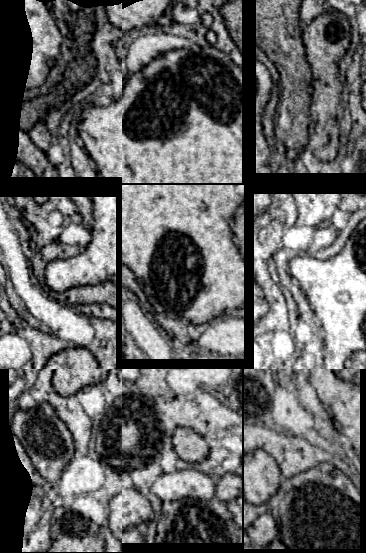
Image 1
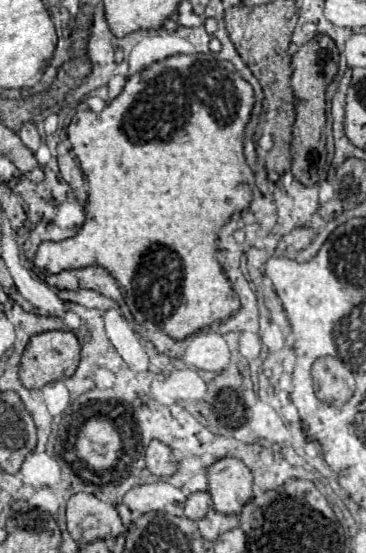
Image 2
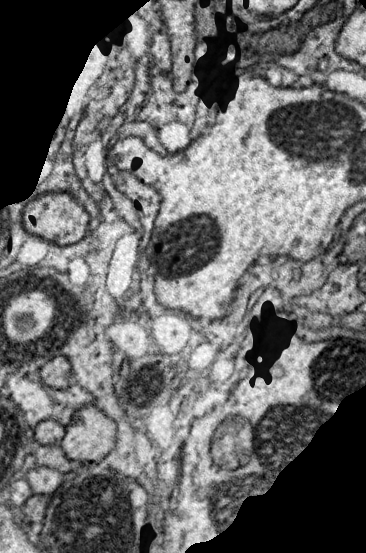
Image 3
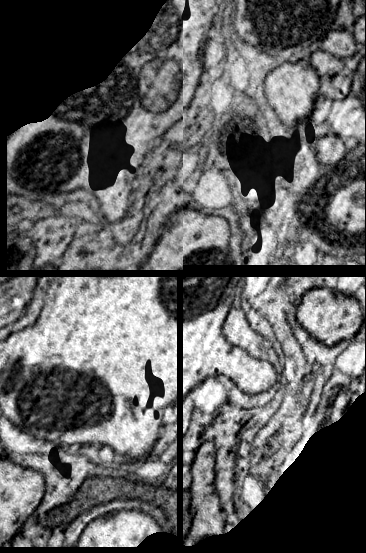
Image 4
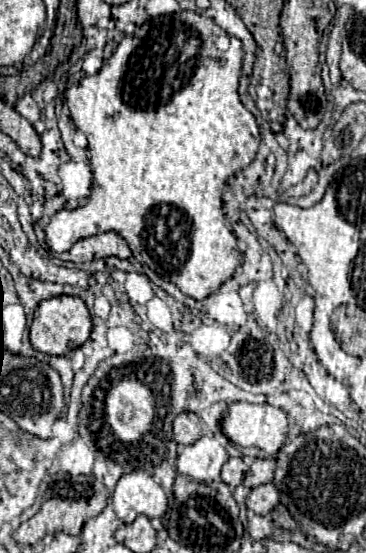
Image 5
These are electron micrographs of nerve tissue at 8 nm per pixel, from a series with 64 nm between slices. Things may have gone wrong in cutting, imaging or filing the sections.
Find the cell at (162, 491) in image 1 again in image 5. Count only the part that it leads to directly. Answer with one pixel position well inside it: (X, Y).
(202, 462)

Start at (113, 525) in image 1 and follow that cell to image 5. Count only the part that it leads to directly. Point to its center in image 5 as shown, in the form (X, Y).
(137, 494)

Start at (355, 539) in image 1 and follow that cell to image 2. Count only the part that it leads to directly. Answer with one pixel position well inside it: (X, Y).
(296, 538)

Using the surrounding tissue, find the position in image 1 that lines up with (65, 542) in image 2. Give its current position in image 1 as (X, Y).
(108, 545)

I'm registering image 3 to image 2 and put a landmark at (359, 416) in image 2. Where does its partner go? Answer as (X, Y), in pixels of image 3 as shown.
(228, 487)

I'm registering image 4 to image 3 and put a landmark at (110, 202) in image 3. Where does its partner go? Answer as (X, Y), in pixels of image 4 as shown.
(273, 327)

